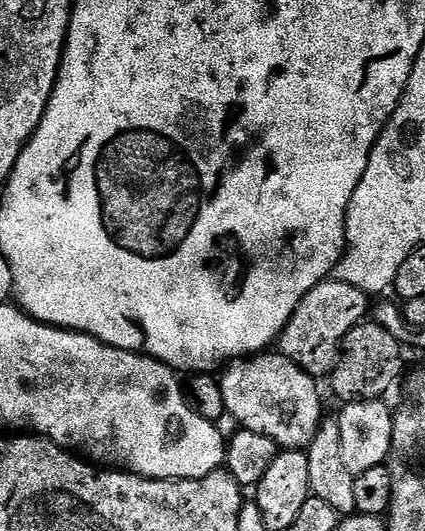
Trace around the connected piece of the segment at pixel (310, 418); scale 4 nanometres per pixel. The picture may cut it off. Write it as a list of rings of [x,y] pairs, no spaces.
[[[272,350],[231,361],[221,372],[223,374],[220,374],[219,383],[225,408],[237,421],[237,425],[252,430],[253,433],[267,434],[268,438],[272,438],[279,447],[286,450],[304,450],[309,447],[324,419],[319,381],[315,377],[296,366],[282,353]]]

